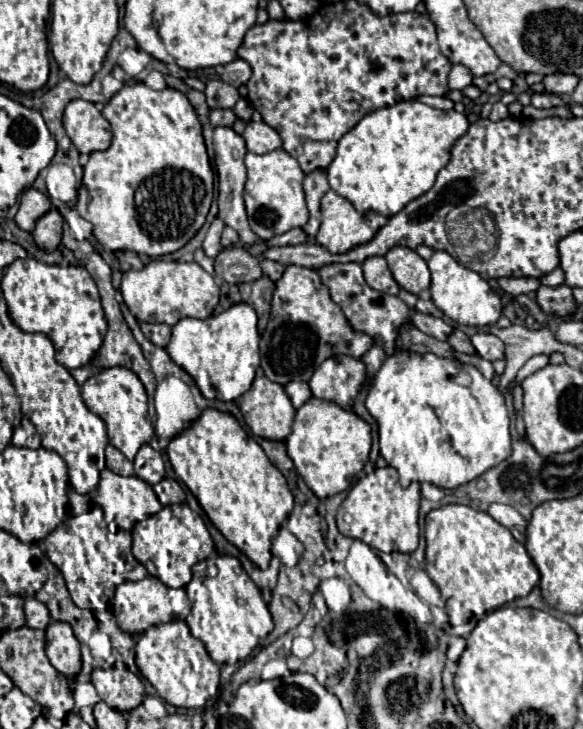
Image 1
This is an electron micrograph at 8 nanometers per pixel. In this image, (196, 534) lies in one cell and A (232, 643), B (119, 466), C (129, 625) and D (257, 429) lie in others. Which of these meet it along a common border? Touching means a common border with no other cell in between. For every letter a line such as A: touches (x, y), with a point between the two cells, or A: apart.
A: touches (196, 563)
B: apart
C: touches (164, 583)
D: apart

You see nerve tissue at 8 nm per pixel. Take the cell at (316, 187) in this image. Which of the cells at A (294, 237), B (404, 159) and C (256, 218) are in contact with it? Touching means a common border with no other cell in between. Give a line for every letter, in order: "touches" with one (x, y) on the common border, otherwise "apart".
A: touches (306, 233)
B: touches (327, 180)
C: touches (305, 200)

